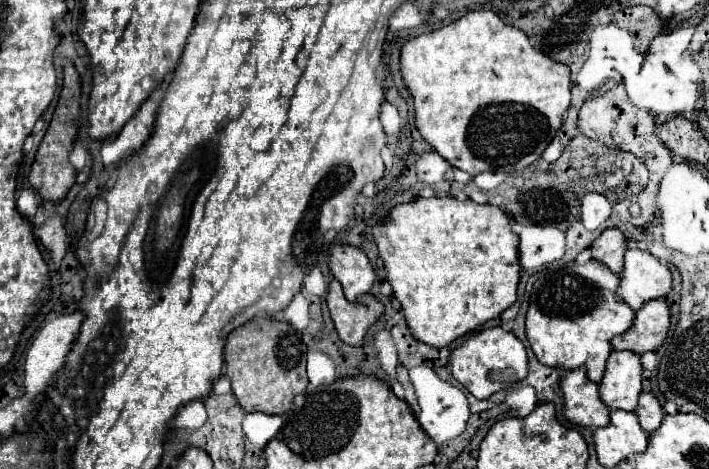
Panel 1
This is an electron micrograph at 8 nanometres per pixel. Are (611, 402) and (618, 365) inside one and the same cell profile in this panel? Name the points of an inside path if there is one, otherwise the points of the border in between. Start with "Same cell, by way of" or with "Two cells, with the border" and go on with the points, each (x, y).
Same cell, by way of (609, 393)

